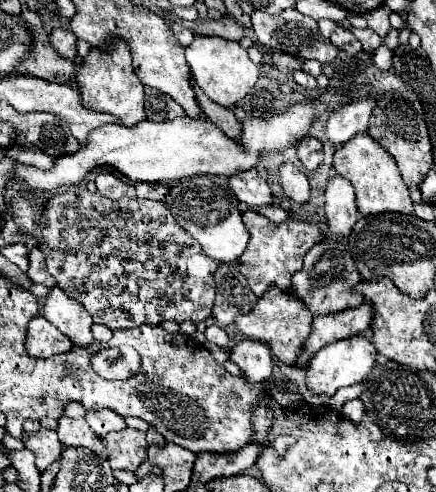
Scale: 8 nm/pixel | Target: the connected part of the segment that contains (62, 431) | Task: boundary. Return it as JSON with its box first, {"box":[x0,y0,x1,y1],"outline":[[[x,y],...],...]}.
{"box":[57,402,105,458],"outline":[[[69,402],[63,410],[63,416],[59,418],[59,428],[57,428],[59,440],[65,446],[81,446],[89,448],[97,456],[105,458],[103,442],[85,422],[85,408],[77,402]]]}

